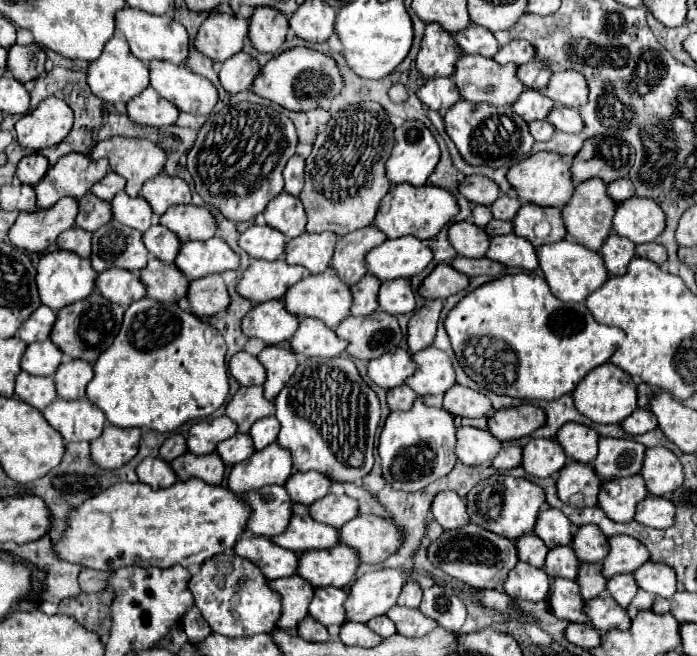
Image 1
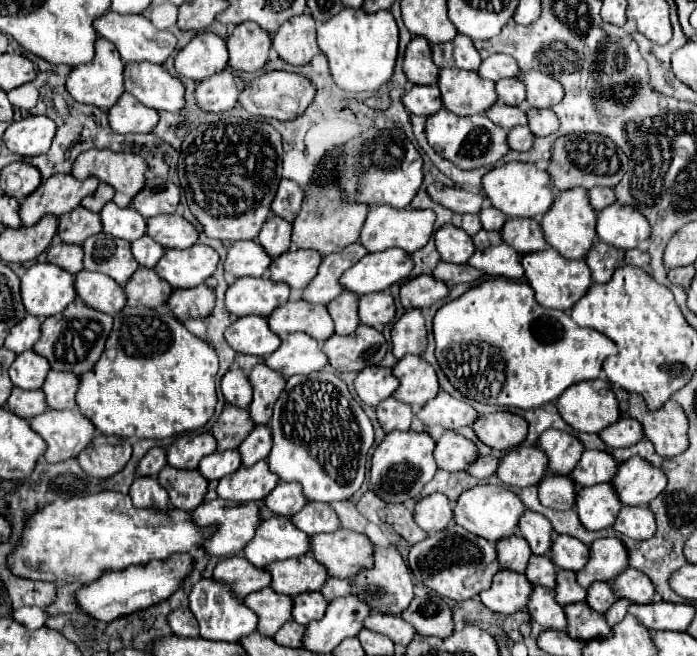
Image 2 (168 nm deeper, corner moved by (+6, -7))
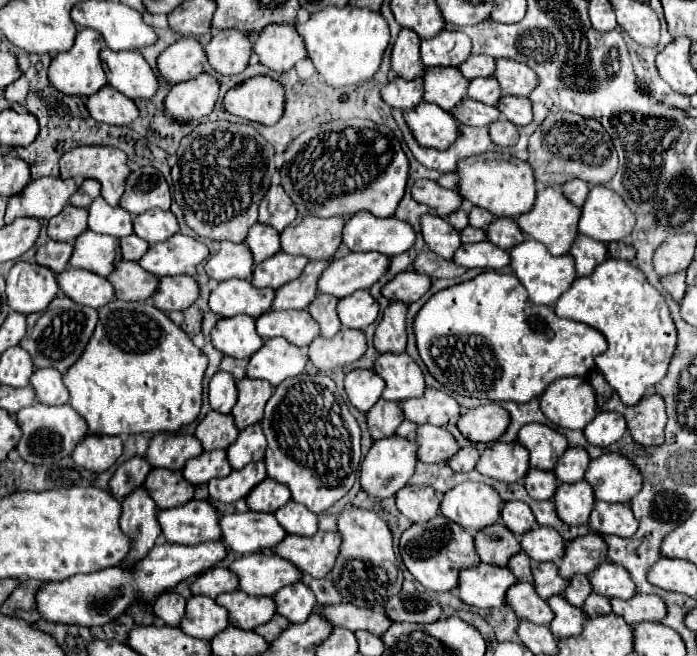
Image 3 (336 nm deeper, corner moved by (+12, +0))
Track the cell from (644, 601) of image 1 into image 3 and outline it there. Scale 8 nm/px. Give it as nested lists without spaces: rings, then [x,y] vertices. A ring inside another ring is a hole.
[[[590,594],[586,598],[582,610],[588,614],[588,618],[596,618],[596,616],[602,616],[602,614],[612,612],[610,610],[610,600],[606,596],[596,596],[596,594]]]

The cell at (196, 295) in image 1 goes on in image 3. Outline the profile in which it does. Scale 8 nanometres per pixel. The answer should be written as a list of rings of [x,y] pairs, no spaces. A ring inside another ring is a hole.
[[[180,274],[180,276],[164,276],[160,278],[158,290],[152,294],[152,302],[162,312],[172,310],[186,310],[196,302],[198,296],[198,284],[192,276]]]

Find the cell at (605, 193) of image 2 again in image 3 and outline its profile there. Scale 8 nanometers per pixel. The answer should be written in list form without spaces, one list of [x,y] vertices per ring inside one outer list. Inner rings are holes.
[[[570,180],[570,182],[566,182],[566,184],[562,186],[562,194],[564,194],[574,206],[582,206],[584,200],[586,200],[586,196],[588,196],[588,192],[590,192],[590,188],[588,188],[588,184],[586,184],[584,180]]]

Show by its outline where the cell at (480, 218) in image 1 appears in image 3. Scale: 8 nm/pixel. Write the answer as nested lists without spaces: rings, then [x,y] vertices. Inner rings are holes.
[[[456,210],[456,212],[452,212],[450,216],[448,216],[448,222],[456,228],[456,230],[462,230],[462,228],[466,228],[468,226],[468,214],[466,214],[466,210]]]

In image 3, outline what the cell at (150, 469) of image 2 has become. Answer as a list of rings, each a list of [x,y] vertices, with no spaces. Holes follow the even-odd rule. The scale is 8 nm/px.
[[[142,456],[130,458],[110,478],[110,482],[108,482],[110,494],[114,498],[126,498],[132,490],[142,486],[142,482],[146,480],[148,472],[150,472],[150,466],[148,466],[148,462]]]

